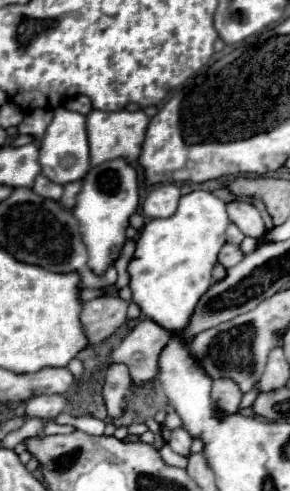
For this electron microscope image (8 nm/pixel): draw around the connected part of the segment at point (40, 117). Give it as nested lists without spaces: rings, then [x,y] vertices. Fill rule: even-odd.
[[[34,109],[34,111],[30,111],[28,115],[24,115],[22,123],[18,125],[18,133],[22,133],[22,135],[28,133],[28,135],[36,137],[34,143],[40,145],[40,139],[42,139],[42,135],[44,135],[46,127],[50,125],[52,117],[54,117],[54,111],[52,111],[52,109]]]

